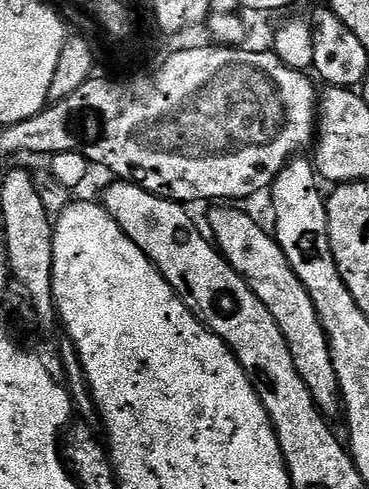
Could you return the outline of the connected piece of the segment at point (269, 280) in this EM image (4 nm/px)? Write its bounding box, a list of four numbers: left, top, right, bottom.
[206,206,341,414]

